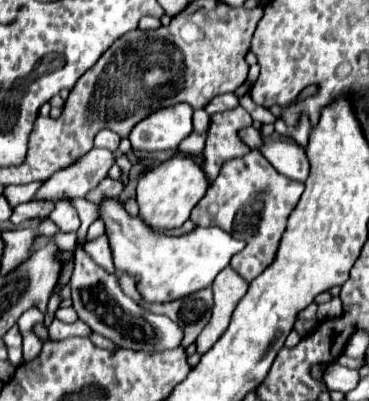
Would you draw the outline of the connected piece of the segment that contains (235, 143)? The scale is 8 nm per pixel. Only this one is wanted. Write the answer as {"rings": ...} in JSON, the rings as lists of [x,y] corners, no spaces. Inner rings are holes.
{"rings":[[[243,106],[233,110],[217,112],[211,116],[211,128],[207,134],[207,144],[203,150],[201,168],[205,176],[213,182],[227,160],[243,158],[251,148],[239,138],[239,130],[253,124],[253,118]]]}

